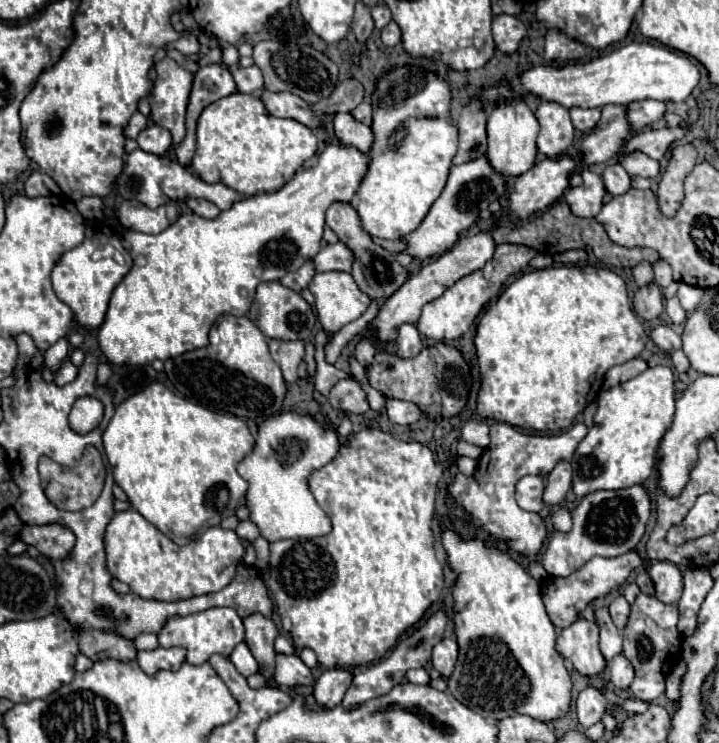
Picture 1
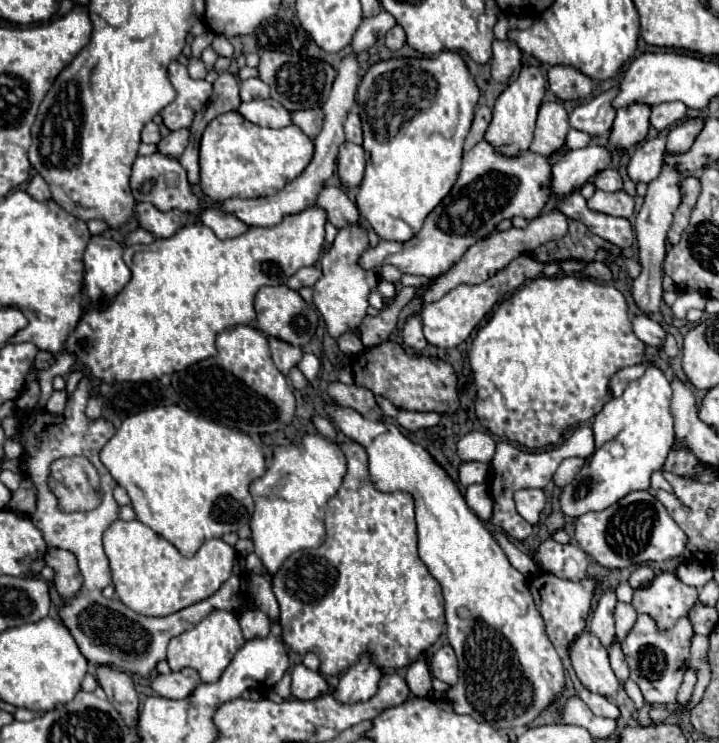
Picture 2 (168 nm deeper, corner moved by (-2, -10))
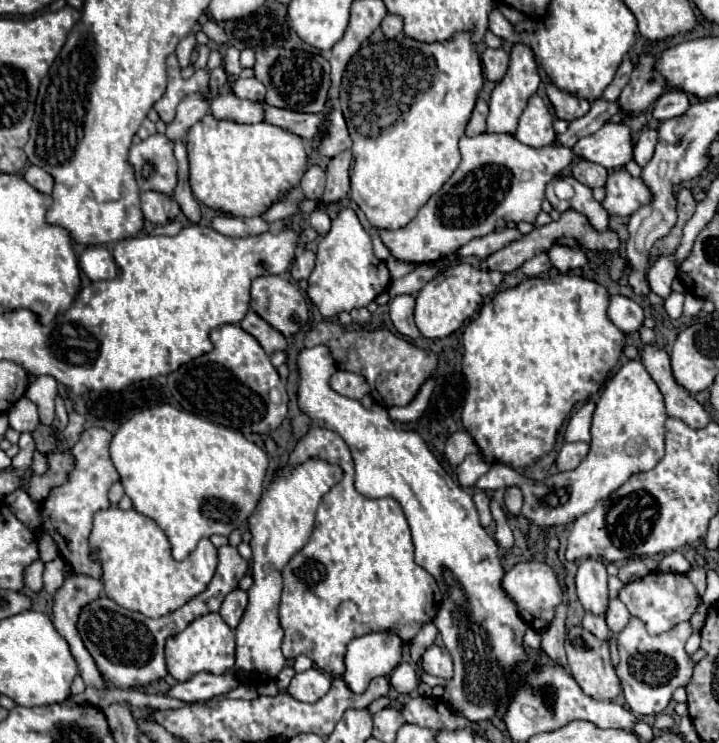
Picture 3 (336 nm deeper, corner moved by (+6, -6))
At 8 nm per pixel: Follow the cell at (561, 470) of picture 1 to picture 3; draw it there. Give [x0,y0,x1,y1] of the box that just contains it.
[556,443,588,471]

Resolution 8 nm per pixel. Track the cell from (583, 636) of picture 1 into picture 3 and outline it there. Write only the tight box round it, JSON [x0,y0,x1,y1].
[566,627,620,701]

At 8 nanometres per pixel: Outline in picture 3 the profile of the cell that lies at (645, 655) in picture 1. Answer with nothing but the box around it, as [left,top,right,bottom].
[616,617,694,717]

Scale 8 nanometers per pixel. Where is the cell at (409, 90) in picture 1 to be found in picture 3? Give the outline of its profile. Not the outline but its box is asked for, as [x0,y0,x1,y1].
[340,33,482,229]

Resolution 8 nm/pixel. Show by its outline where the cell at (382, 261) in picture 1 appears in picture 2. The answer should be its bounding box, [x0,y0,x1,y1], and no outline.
[316,185,360,227]

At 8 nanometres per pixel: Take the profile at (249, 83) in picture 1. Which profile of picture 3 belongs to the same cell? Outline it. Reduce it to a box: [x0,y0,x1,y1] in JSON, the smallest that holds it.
[232,77,266,99]

